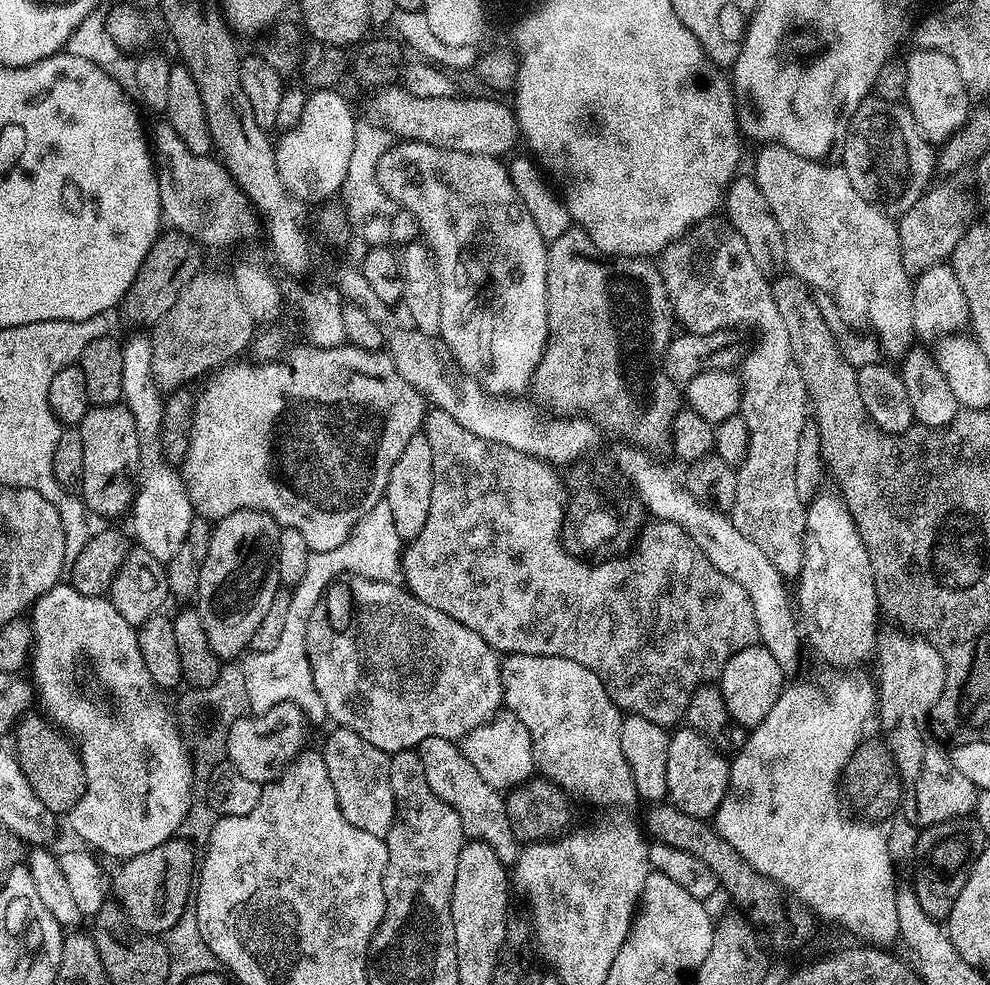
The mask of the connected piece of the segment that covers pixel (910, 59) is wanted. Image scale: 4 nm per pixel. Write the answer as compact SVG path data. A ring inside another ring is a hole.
M917 47L915 51L904 60L906 82L903 99L914 114L914 122L918 122L925 140L933 146L940 146L968 121L970 89L962 82L954 58L933 48Z

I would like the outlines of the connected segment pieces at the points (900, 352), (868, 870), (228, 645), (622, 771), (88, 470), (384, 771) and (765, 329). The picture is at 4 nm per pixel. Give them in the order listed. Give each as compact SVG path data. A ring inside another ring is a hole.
M764 144L761 149L761 152L756 156L754 177L758 186L761 187L762 193L766 194L766 199L770 202L770 209L773 211L774 218L777 219L778 226L781 227L781 232L784 235L787 271L791 275L797 276L802 282L806 282L809 288L816 292L830 294L830 298L840 314L841 321L847 322L849 325L851 325L850 323L869 324L880 335L880 344L890 355L896 356L895 358L903 357L914 340L912 329L912 287L914 280L908 275L906 266L902 262L900 230L897 221L878 206L866 202L866 198L862 198L862 194L858 194L858 190L854 190L854 182L850 182L850 178L844 172L843 167L836 165L835 168L834 165L828 164L829 162L824 160L808 160L804 156L794 154L789 148L781 144Z
M848 670L832 675L836 676L830 677L824 685L789 683L780 693L778 702L774 702L770 714L766 714L766 718L762 718L760 725L747 733L744 745L740 747L739 752L731 757L728 770L728 789L716 811L714 827L718 835L726 838L726 842L730 842L730 846L734 846L734 850L738 850L738 854L742 854L742 858L746 858L746 862L750 862L750 866L754 866L754 870L758 870L763 876L769 876L781 888L791 892L821 921L829 920L832 924L841 924L850 935L857 936L860 939L857 941L863 942L865 945L892 946L888 944L897 943L900 940L900 931L898 930L898 906L896 905L898 881L896 881L896 872L892 869L892 852L888 849L888 840L884 837L883 830L880 829L883 827L863 818L855 820L854 817L847 816L843 806L840 805L844 770L847 768L848 759L854 754L854 750L859 746L861 740L865 739L864 723L871 716L873 719L874 713L877 711L878 688L873 681L871 684L866 677L856 676L860 674L853 674Z
M253 508L226 514L226 518L215 521L210 550L202 565L202 578L198 578L194 607L202 618L202 630L206 630L210 650L214 650L222 662L235 661L249 647L247 644L263 626L276 600L276 591L281 591L278 574L280 529L270 514Z
M505 655L500 666L500 677L504 687L503 707L517 716L526 730L530 730L536 767L543 779L554 781L569 797L577 801L585 800L596 808L628 808L637 803L634 778L630 774L626 754L622 754L622 713L610 694L606 694L598 674L561 656Z
M123 403L102 404L89 407L78 427L82 434L82 482L78 492L85 508L93 517L125 515L132 506L136 467L140 464L142 433L136 429L136 419Z
M339 726L331 729L333 732L324 740L322 751L326 770L330 774L330 782L334 782L334 794L338 794L338 806L342 814L358 830L366 830L366 834L387 837L396 819L396 803L394 790L390 786L391 755L378 746L370 746L366 738L358 738L354 730Z
M713 214L707 220L699 220L659 253L658 267L672 303L673 317L685 333L708 334L745 324L757 328L764 340L781 339L782 314L774 306L769 277L753 261L746 239L727 219Z

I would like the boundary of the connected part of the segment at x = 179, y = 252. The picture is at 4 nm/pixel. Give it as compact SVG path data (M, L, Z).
M161 231L156 241L150 246L142 266L138 266L138 274L130 290L124 295L122 309L124 308L125 318L132 324L155 326L162 318L162 314L166 314L166 310L174 306L174 298L182 294L182 286L186 286L190 278L194 278L202 271L200 252L202 252L201 245L188 239L181 232Z

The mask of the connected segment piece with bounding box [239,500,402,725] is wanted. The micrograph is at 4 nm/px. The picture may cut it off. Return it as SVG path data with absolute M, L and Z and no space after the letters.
M380 500L374 505L360 519L350 538L342 542L342 546L334 546L334 550L325 552L309 551L306 574L302 582L291 589L292 597L284 608L284 621L280 624L276 641L265 652L249 651L239 661L243 677L246 678L247 697L253 713L265 712L279 704L293 704L304 711L305 718L313 725L325 723L326 713L322 698L314 686L314 674L310 670L306 654L306 626L310 622L310 614L314 614L314 606L318 606L318 602L324 599L328 587L341 578L354 576L381 580L387 584L397 583L401 579L402 541L398 530L394 530L390 502Z

